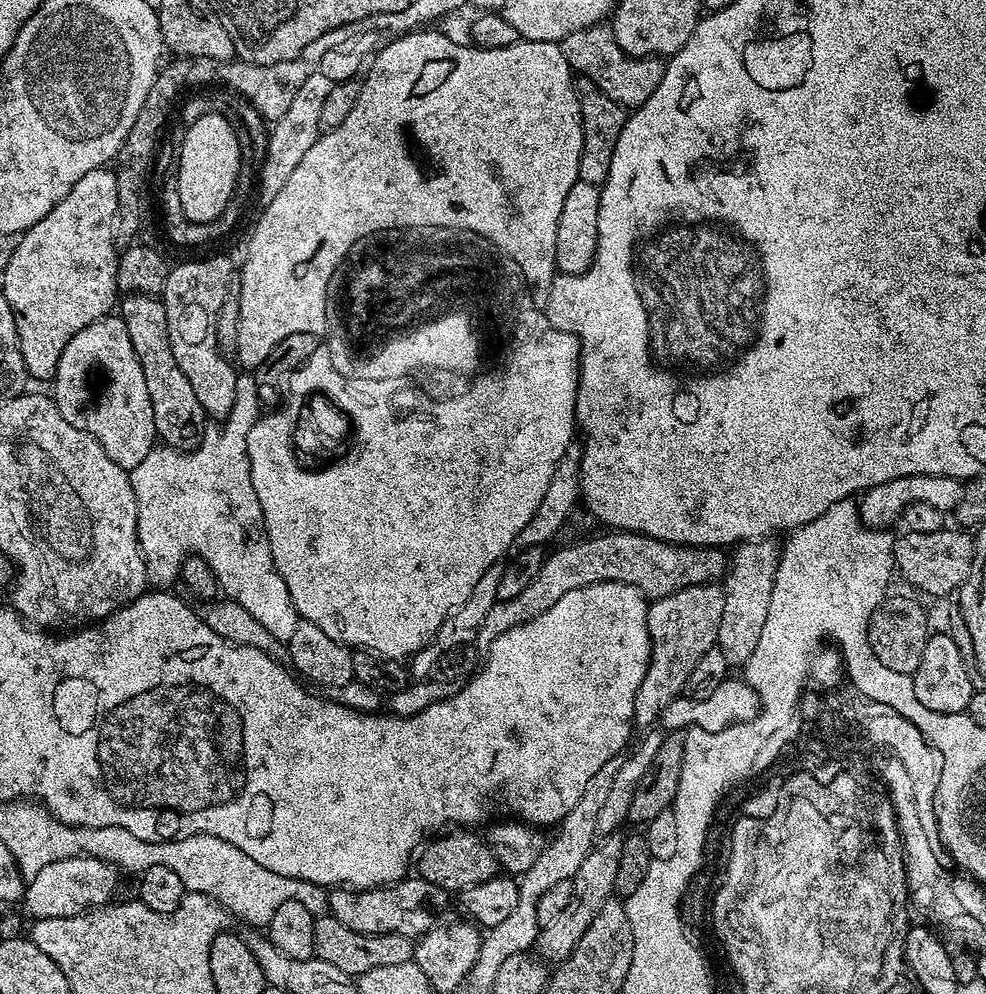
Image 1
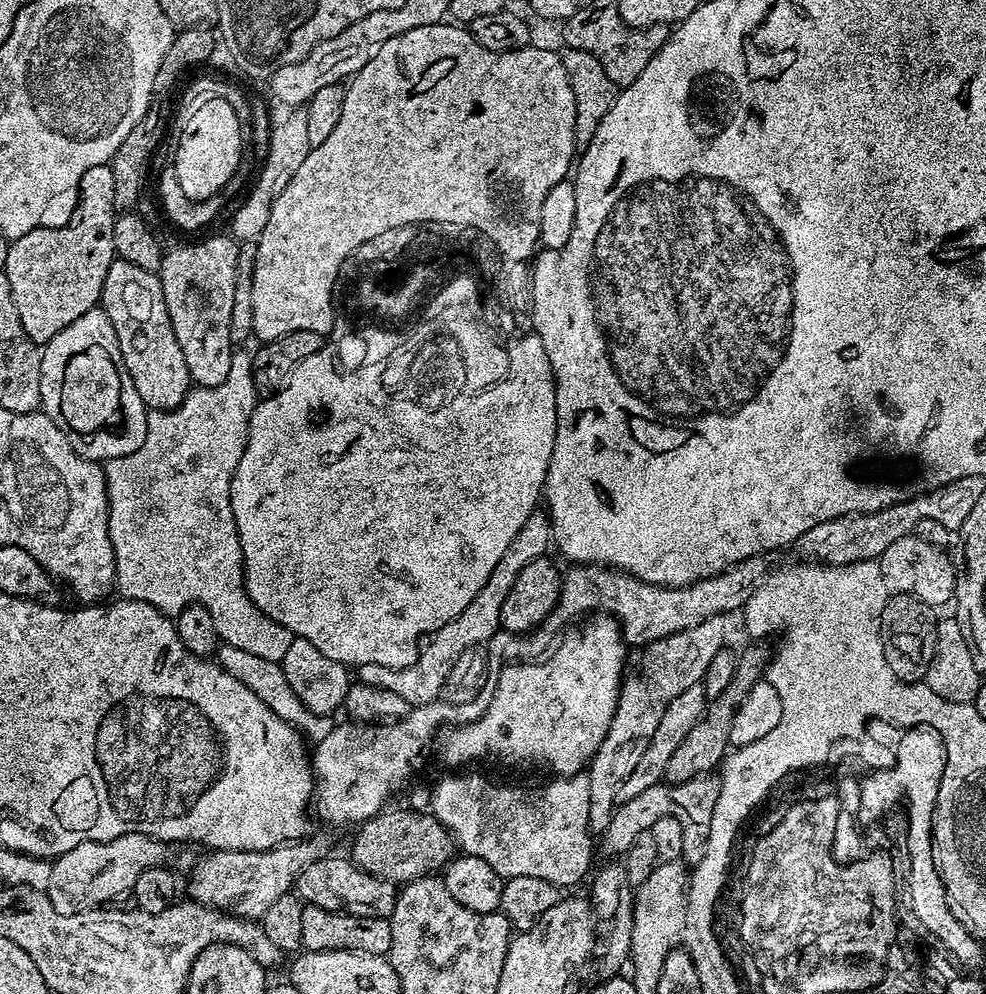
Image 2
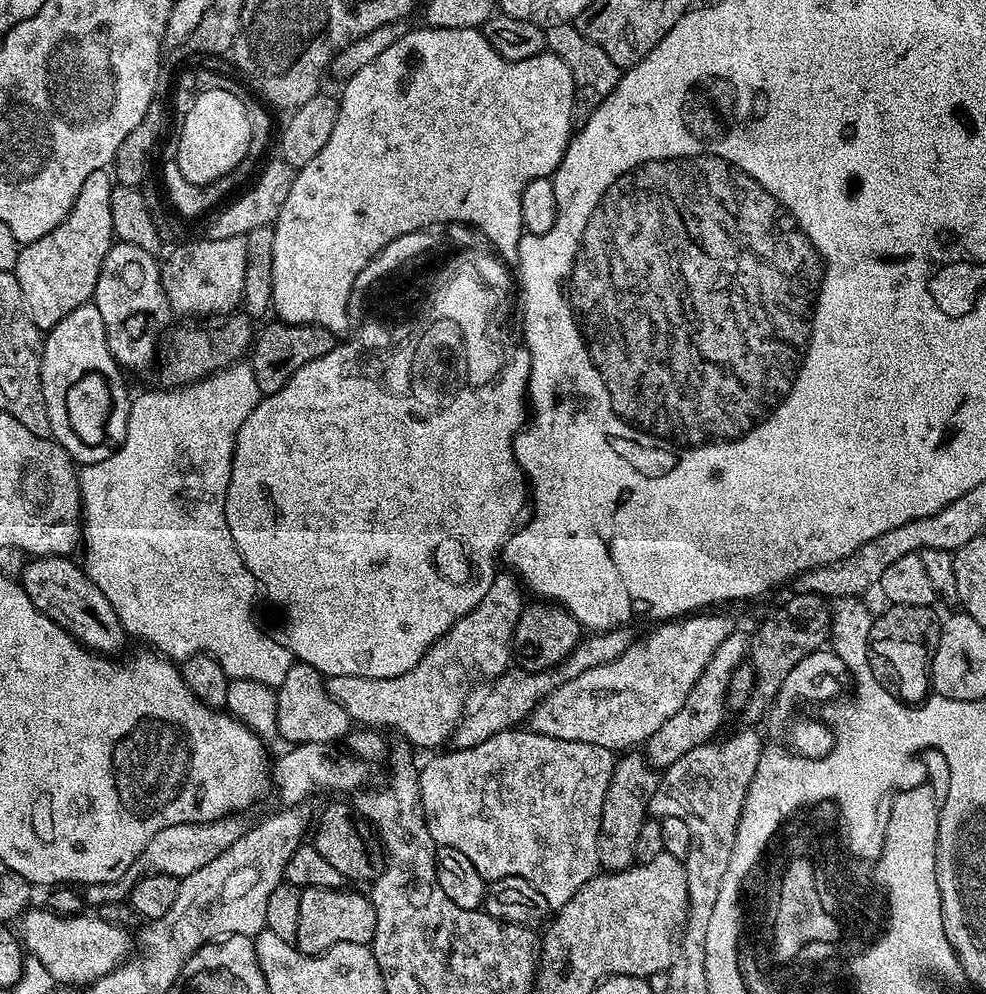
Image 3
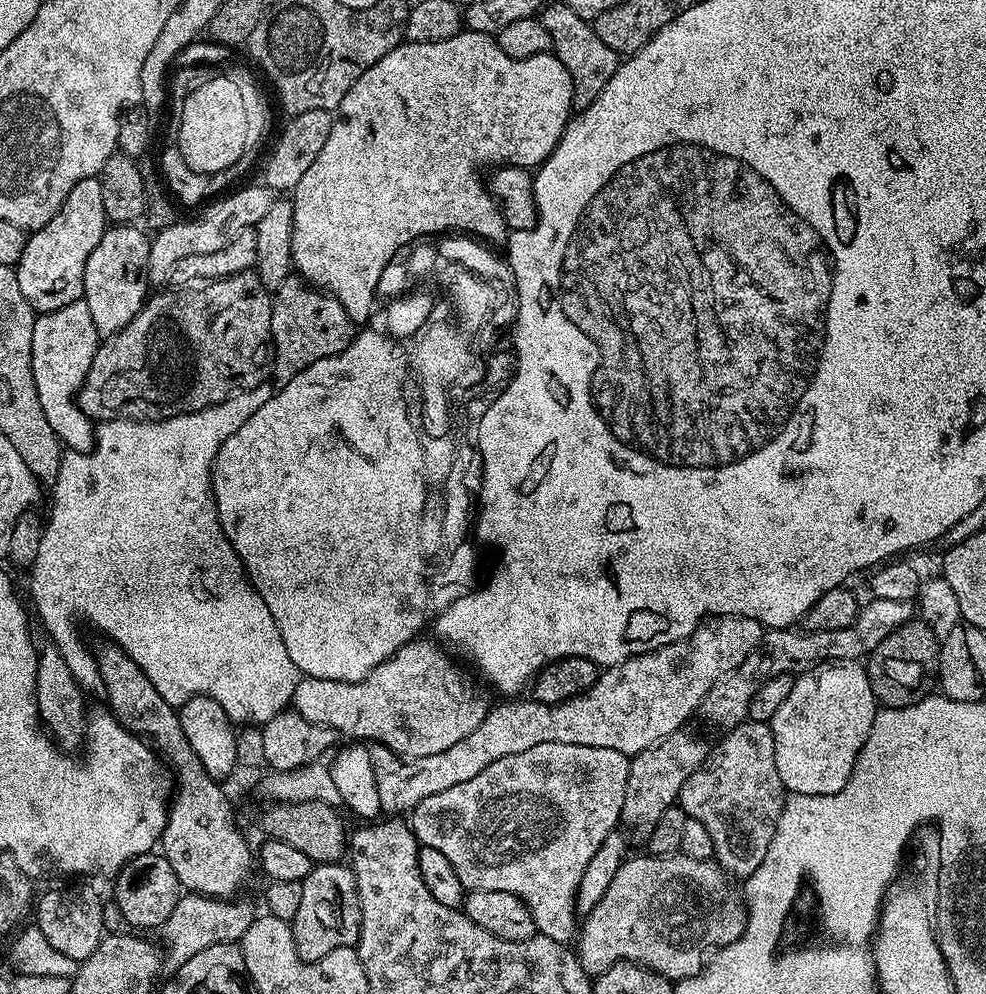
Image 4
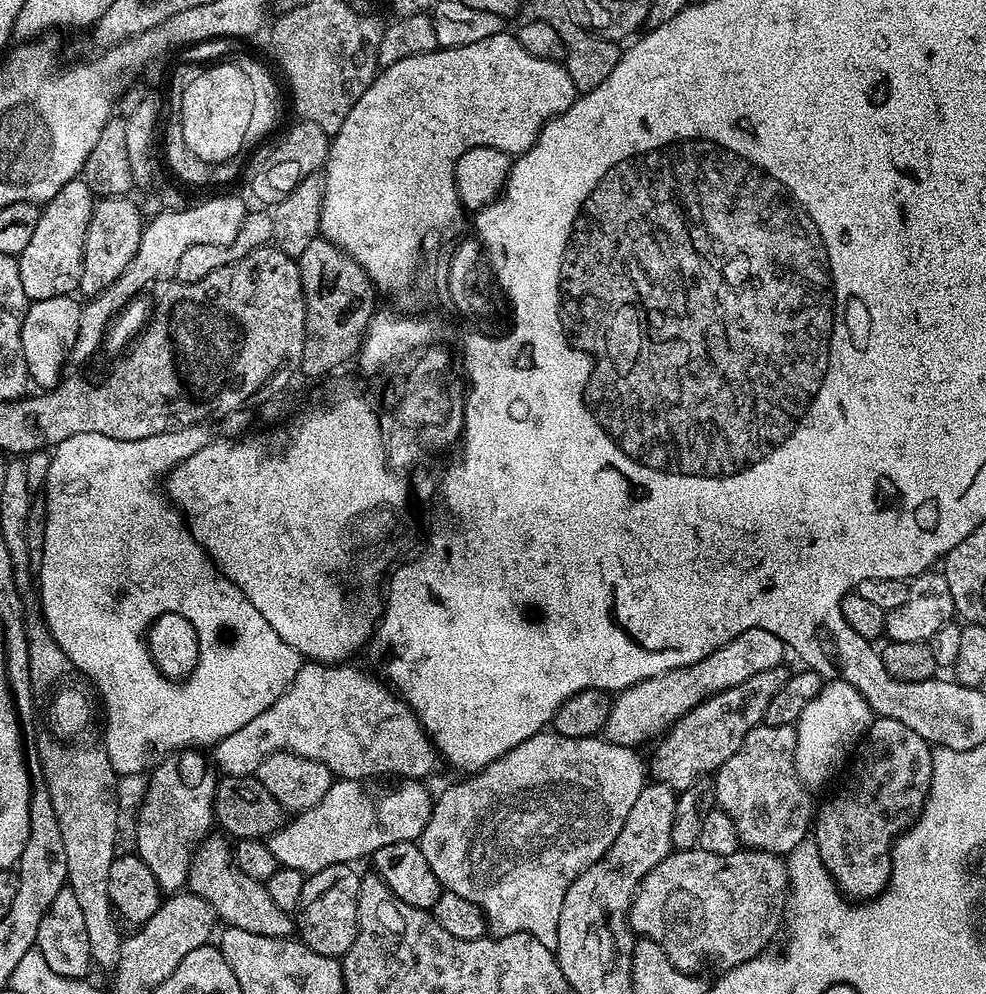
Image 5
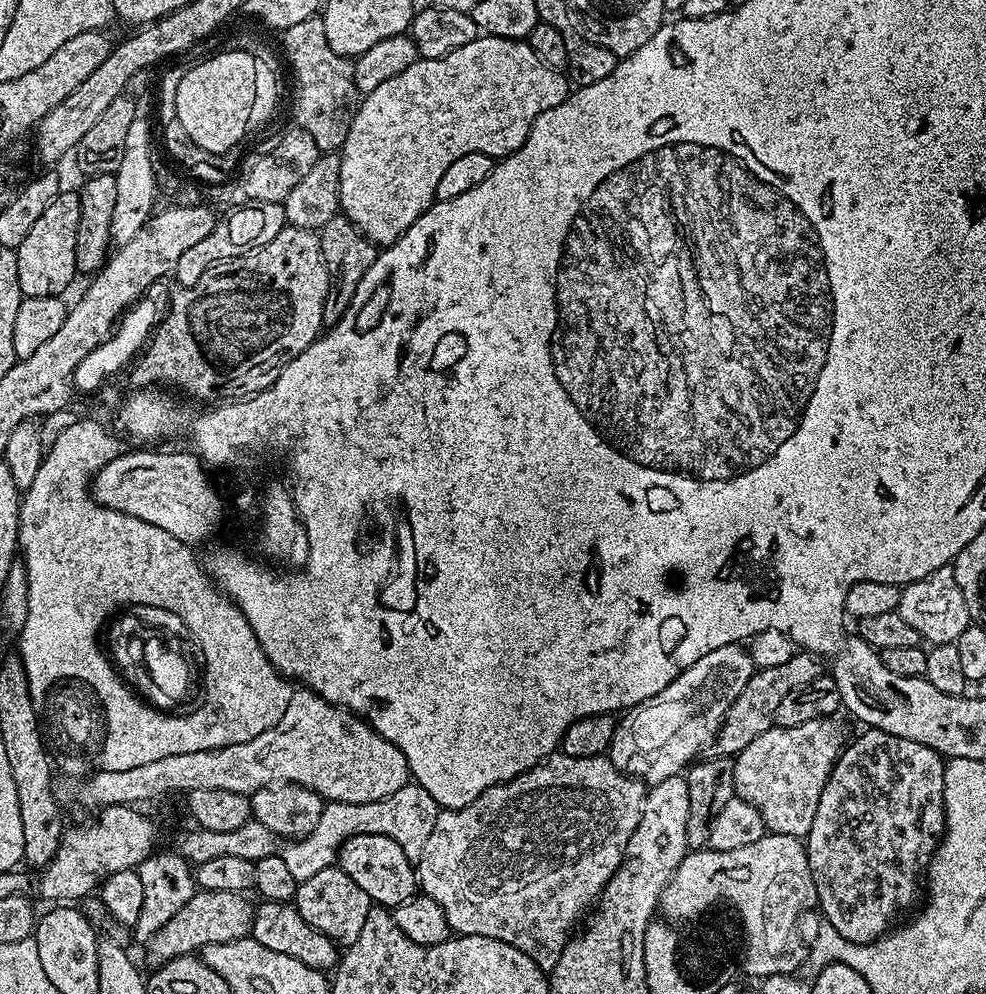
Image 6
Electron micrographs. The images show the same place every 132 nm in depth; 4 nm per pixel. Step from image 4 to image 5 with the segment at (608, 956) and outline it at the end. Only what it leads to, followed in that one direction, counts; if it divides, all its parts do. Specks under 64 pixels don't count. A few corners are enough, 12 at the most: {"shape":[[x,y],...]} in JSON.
{"shape":[[673,850],[628,922],[678,970],[767,949],[789,895],[775,852]]}

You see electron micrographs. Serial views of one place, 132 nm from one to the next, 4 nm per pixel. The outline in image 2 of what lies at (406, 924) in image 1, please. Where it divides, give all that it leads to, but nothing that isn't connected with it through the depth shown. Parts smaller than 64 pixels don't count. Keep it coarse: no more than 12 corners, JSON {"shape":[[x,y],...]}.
{"shape":[[347,855],[300,871],[305,904],[387,920],[398,888]]}

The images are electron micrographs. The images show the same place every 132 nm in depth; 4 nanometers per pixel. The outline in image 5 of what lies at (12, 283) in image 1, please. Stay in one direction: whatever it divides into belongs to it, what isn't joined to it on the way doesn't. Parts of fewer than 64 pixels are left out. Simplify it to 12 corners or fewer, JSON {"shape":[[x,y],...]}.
{"shape":[[82,178],[43,205],[18,257],[29,301],[80,287],[94,197]]}

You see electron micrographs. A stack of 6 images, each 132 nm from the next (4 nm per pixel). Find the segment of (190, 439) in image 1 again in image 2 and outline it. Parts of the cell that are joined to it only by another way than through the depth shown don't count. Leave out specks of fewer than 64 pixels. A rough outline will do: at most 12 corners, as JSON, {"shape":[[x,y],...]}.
{"shape":[[119,258],[99,307],[145,408],[193,383],[159,275]]}

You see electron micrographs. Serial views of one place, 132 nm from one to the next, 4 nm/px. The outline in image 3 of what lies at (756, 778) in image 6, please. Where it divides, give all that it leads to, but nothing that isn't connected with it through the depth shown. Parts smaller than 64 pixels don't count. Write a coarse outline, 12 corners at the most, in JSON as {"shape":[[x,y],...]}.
{"shape":[[755,727],[663,769],[653,817],[682,818],[692,872],[726,874],[766,751]]}

